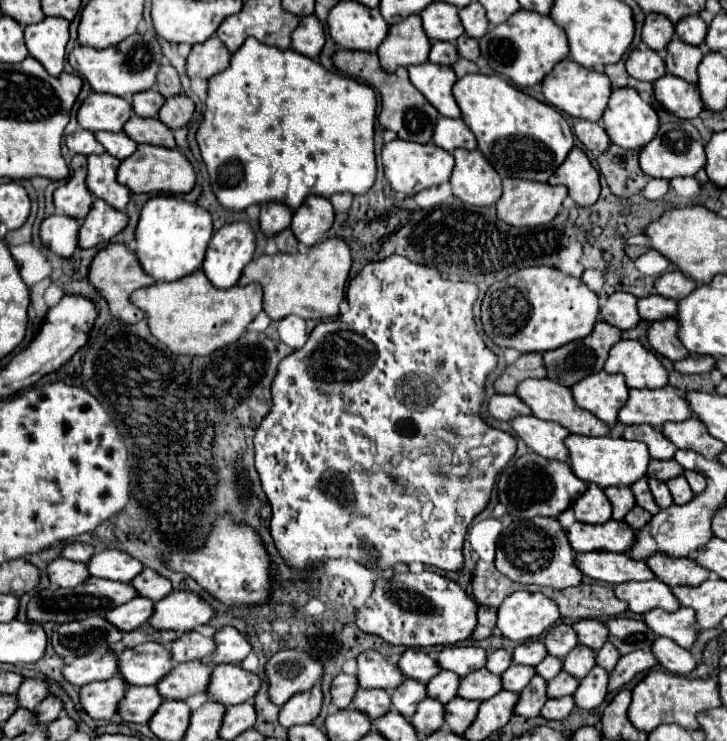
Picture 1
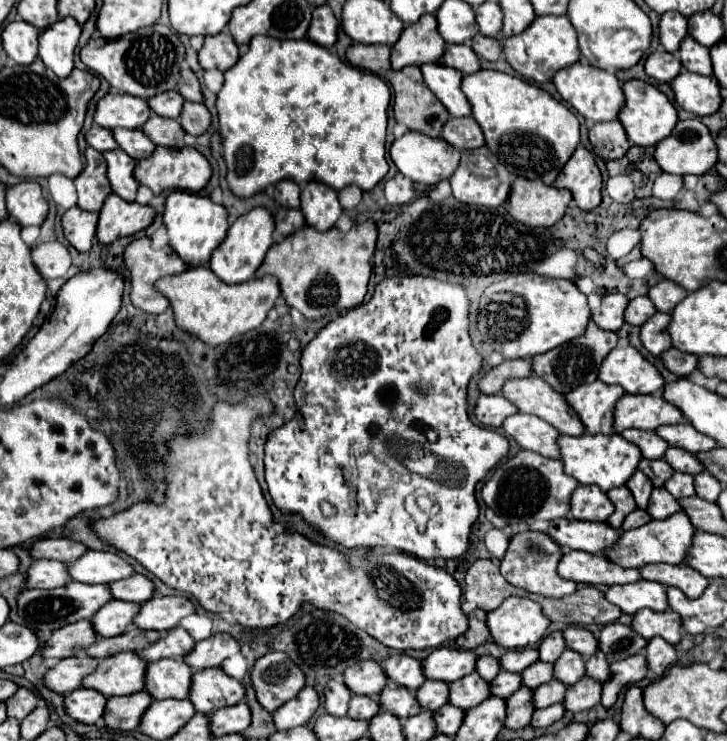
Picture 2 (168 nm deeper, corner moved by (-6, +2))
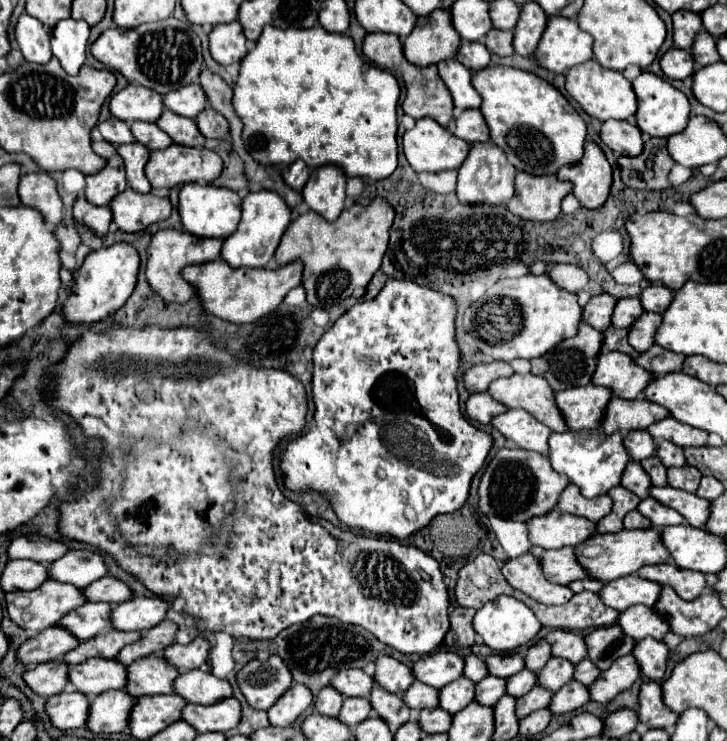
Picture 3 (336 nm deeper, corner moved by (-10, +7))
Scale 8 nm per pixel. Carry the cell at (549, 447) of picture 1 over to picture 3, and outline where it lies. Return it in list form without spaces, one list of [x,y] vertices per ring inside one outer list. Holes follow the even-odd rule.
[[[506,410],[504,414],[492,418],[490,424],[518,448],[548,454],[550,430],[536,418],[532,418],[532,414],[528,414],[526,410]]]

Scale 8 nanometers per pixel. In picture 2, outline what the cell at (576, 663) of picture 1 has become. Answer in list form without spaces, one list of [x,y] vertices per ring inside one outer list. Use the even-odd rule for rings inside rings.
[[[566,649],[554,663],[554,677],[566,685],[574,685],[584,677],[584,659],[572,649]]]

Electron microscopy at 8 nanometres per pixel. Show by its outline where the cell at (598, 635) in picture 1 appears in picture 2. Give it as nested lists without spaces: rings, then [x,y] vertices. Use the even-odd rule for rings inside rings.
[[[570,625],[570,627],[566,627],[562,633],[564,633],[564,639],[566,639],[568,647],[574,649],[574,651],[578,651],[584,659],[588,659],[592,653],[598,651],[598,649],[596,649],[596,637],[594,637],[592,631],[588,631],[588,629],[584,629],[584,627]]]

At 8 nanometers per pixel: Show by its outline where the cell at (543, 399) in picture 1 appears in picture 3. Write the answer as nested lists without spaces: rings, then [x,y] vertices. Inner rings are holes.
[[[512,374],[508,378],[498,378],[488,386],[488,394],[492,394],[494,400],[506,404],[506,408],[522,408],[530,412],[552,432],[568,430],[554,404],[552,388],[540,376]]]

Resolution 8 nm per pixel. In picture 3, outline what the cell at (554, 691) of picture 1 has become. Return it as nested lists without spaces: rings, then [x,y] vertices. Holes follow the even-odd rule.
[[[534,686],[526,696],[520,696],[520,700],[516,700],[516,714],[524,718],[540,708],[548,708],[550,700],[552,700],[552,692],[546,692],[544,688]]]

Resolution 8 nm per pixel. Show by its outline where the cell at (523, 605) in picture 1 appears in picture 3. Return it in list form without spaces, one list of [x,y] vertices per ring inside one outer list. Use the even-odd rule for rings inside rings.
[[[500,596],[500,598],[484,604],[476,612],[472,626],[474,626],[476,634],[482,638],[482,642],[496,652],[512,652],[512,650],[528,644],[542,628],[538,618],[534,616],[534,612],[524,602],[512,600],[512,596]]]

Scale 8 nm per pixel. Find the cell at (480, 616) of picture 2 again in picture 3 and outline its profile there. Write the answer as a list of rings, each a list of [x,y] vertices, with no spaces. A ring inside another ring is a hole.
[[[454,606],[450,610],[450,630],[444,638],[444,642],[450,648],[468,648],[476,642],[476,632],[472,628],[474,614],[476,614],[476,610],[472,610],[472,608]]]

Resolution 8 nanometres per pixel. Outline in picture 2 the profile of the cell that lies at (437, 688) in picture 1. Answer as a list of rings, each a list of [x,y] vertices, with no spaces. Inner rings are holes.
[[[426,681],[416,691],[416,699],[422,705],[422,709],[436,711],[448,703],[448,685],[444,685],[444,681]]]

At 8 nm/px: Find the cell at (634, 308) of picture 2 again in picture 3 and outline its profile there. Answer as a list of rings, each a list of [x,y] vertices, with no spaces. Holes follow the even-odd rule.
[[[620,298],[616,302],[614,314],[612,314],[612,326],[614,328],[630,328],[630,324],[642,314],[642,306],[638,298]]]

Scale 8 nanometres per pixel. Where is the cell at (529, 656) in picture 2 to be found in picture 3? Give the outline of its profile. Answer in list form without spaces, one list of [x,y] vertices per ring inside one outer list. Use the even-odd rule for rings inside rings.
[[[494,654],[494,656],[484,658],[484,662],[488,668],[488,674],[500,676],[500,678],[510,678],[512,674],[516,674],[524,668],[522,654],[506,654],[506,656]]]

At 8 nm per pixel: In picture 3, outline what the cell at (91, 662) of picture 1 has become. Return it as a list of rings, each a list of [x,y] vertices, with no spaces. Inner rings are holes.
[[[62,660],[44,662],[34,666],[32,670],[26,670],[22,678],[26,686],[38,696],[54,696],[60,694],[68,684],[68,664],[64,664]]]

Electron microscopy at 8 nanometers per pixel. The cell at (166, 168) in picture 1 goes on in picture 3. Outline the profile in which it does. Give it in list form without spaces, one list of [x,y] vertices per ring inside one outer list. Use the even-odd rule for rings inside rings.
[[[172,144],[164,150],[154,150],[150,154],[150,160],[146,164],[146,178],[150,180],[152,188],[174,188],[186,182],[198,182],[198,184],[210,184],[214,182],[222,172],[222,158],[206,148],[188,148]]]

